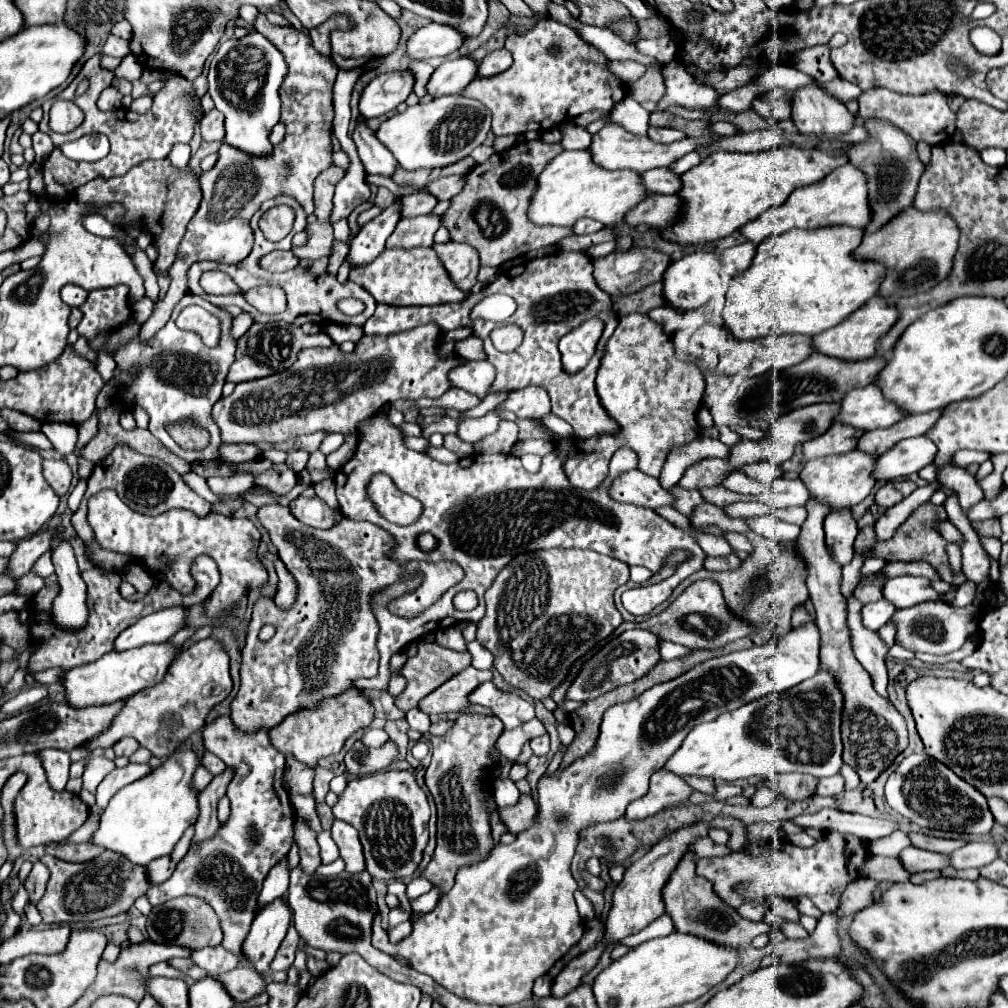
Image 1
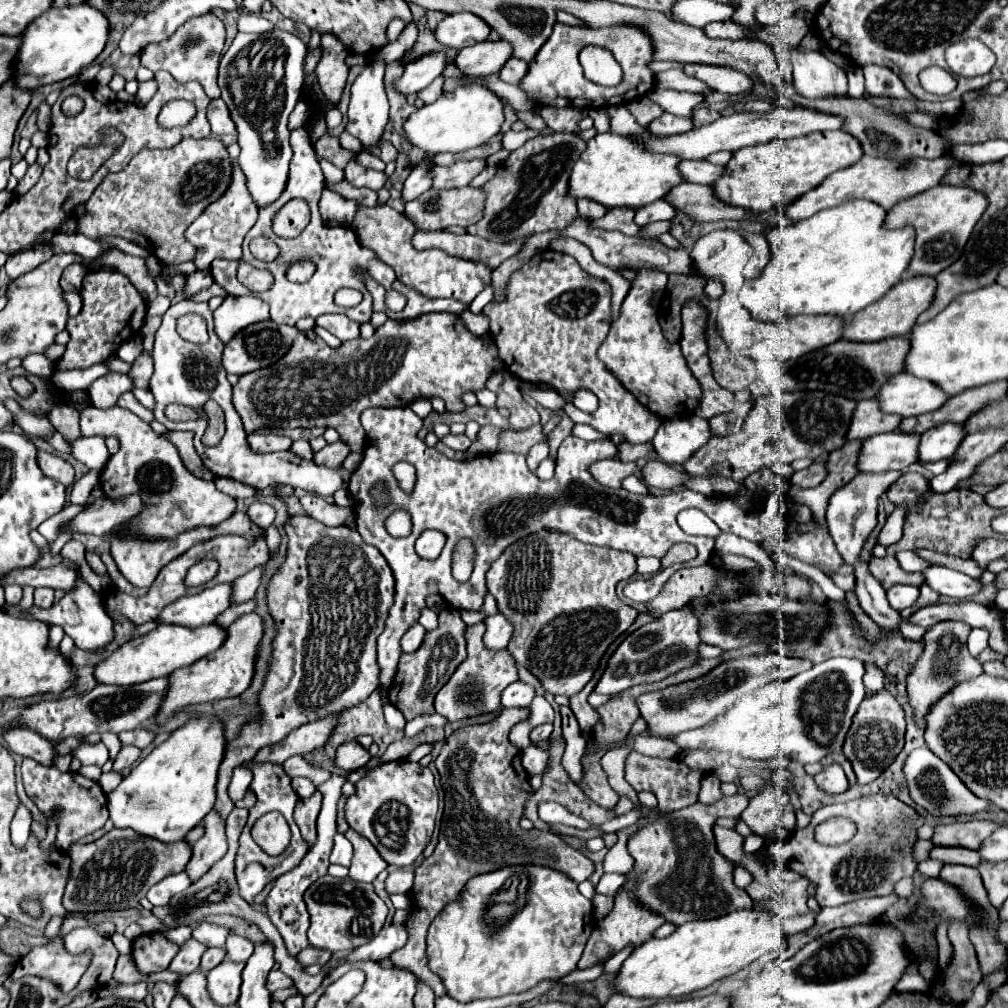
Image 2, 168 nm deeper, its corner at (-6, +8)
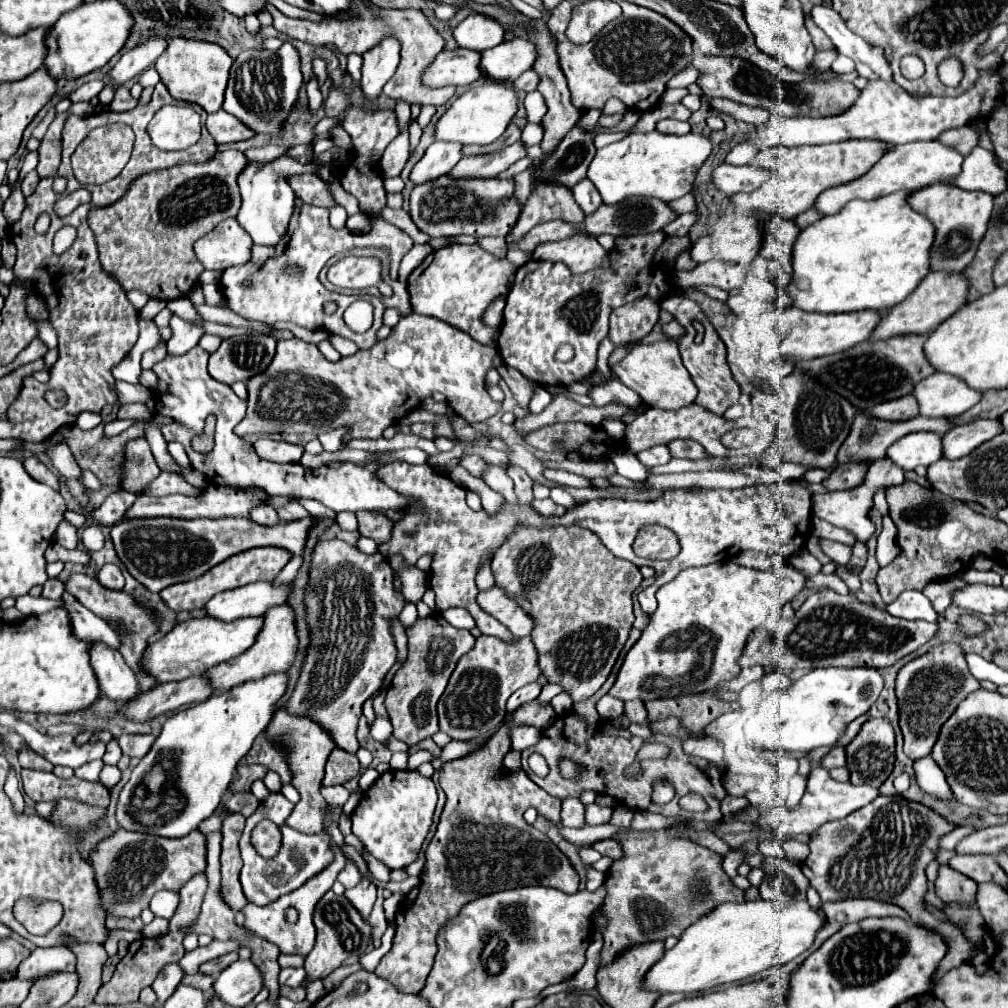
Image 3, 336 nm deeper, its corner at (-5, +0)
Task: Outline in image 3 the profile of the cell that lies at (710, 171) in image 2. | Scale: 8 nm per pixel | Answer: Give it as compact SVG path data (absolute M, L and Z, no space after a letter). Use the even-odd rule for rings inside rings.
M720 164L712 170L712 184L716 190L724 194L736 194L736 192L752 192L766 180L766 170L750 168L750 166L730 166Z

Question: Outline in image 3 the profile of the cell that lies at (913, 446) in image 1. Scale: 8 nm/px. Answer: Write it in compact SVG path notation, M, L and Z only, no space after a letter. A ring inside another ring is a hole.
M974 420L962 426L954 426L950 432L946 432L946 436L942 436L944 458L958 460L996 434L1000 434L1000 420Z

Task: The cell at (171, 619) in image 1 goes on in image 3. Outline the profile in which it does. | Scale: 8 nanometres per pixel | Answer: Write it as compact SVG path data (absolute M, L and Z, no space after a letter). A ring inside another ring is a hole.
M254 582L212 596L206 602L204 610L208 616L214 616L216 620L222 622L238 620L246 616L262 616L266 608L274 604L284 604L288 592L290 592L290 584L276 588L270 582Z

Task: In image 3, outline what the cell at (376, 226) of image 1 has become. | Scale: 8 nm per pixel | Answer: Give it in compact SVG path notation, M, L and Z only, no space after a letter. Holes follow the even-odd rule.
M434 142L426 154L422 156L420 162L416 162L416 166L410 172L410 180L414 186L422 184L422 182L430 182L436 180L438 176L448 174L456 162L462 158L460 152L460 144L450 144L450 142Z

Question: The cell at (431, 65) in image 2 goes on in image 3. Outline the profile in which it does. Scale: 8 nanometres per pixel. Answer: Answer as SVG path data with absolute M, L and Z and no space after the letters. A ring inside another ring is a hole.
M464 48L440 52L432 64L422 72L422 84L426 88L442 86L466 86L480 78L480 54Z

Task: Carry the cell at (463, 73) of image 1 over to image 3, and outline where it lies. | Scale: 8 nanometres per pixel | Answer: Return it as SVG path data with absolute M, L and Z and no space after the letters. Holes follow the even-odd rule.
M512 38L482 52L480 68L482 76L488 76L496 82L504 80L504 84L510 84L524 70L530 70L534 60L536 60L536 46L528 40Z

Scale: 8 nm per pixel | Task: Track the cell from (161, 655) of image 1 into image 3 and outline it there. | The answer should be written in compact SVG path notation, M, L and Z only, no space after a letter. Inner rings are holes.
M210 616L198 620L186 620L176 624L166 636L156 640L154 644L146 646L146 652L142 656L142 666L146 674L154 676L158 684L184 680L188 676L200 676L208 668L248 650L254 644L260 628L262 628L262 618L240 618L228 624Z

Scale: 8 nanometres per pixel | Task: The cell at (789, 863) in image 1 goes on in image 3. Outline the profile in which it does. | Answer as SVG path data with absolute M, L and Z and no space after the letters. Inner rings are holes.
M878 796L874 802L866 804L866 808L860 808L842 820L826 822L822 828L818 828L818 832L814 832L814 840L808 842L812 852L800 864L804 876L810 880L810 886L816 888L822 902L854 898L886 900L904 908L916 926L940 934L944 944L948 944L948 952L940 960L928 992L934 990L936 980L942 978L942 974L954 966L964 964L972 952L960 928L950 926L948 922L940 922L930 912L924 912L924 870L938 852L938 838L950 830L954 830L954 824L922 804L908 802L902 796ZM844 824L850 824L854 834L848 838L838 838L836 832Z

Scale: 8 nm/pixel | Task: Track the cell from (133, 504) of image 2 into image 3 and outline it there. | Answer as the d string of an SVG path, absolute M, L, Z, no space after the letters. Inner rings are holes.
M210 484L200 498L190 498L190 496L182 496L182 494L152 498L152 496L140 494L136 498L136 502L126 510L124 518L128 518L128 520L132 520L132 518L160 518L160 516L168 516L168 518L224 518L224 516L248 518L248 512L252 508L256 508L264 498L266 498L266 494L256 488L244 490L244 488L224 488L224 486L216 486L216 484Z

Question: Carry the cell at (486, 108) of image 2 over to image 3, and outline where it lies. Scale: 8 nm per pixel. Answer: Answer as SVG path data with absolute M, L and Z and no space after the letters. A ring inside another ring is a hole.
M496 82L472 86L468 92L458 96L454 104L450 104L448 110L438 118L434 126L434 140L450 140L462 146L492 144L504 134L508 122L516 114L516 108L518 108L518 100L512 88Z

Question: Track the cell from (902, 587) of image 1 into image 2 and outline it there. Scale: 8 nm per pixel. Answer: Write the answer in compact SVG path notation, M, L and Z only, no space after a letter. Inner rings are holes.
M931 566L927 572L923 572L925 582L939 592L941 596L949 596L955 600L965 600L975 596L981 590L981 582L975 578L969 578L961 572L955 572L945 566Z

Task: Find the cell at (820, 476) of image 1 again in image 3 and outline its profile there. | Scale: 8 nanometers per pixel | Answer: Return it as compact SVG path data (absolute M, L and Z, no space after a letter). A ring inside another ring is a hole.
M912 432L896 440L886 458L894 460L902 470L916 470L916 466L930 466L942 458L942 444L938 434L934 432Z

